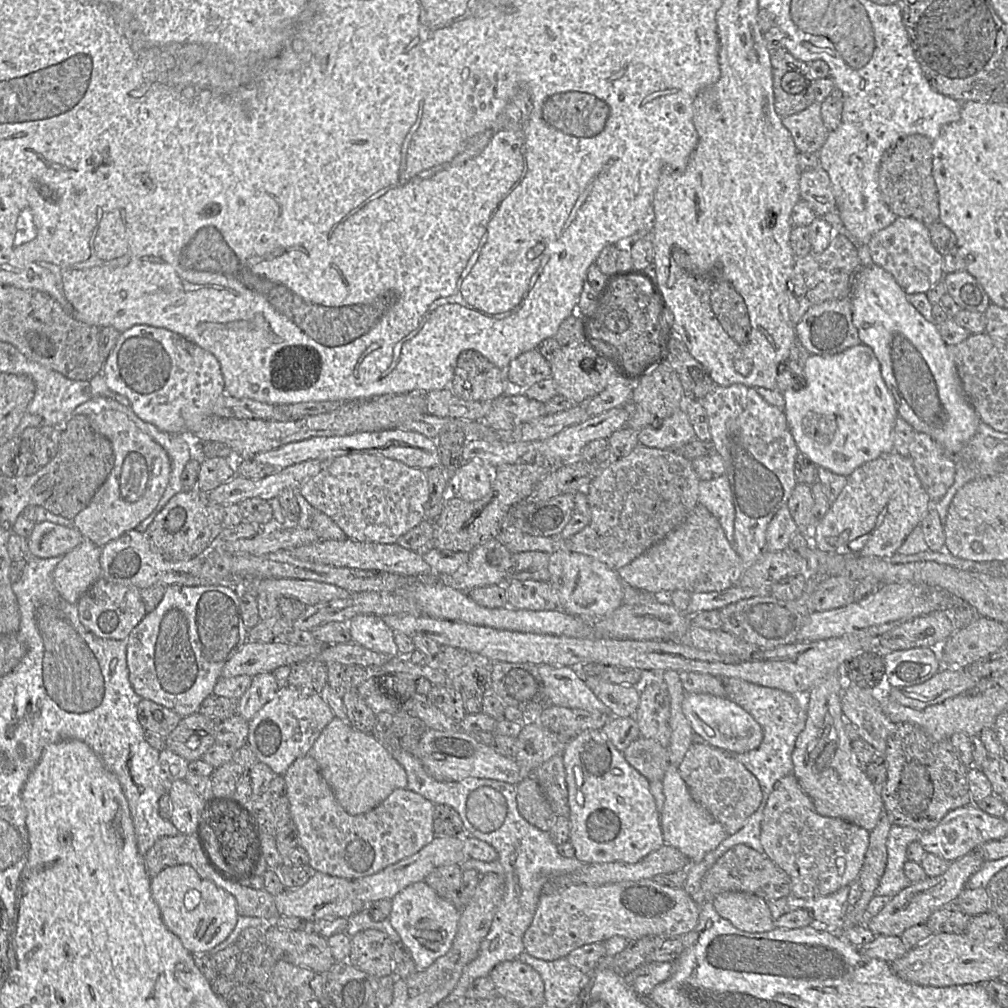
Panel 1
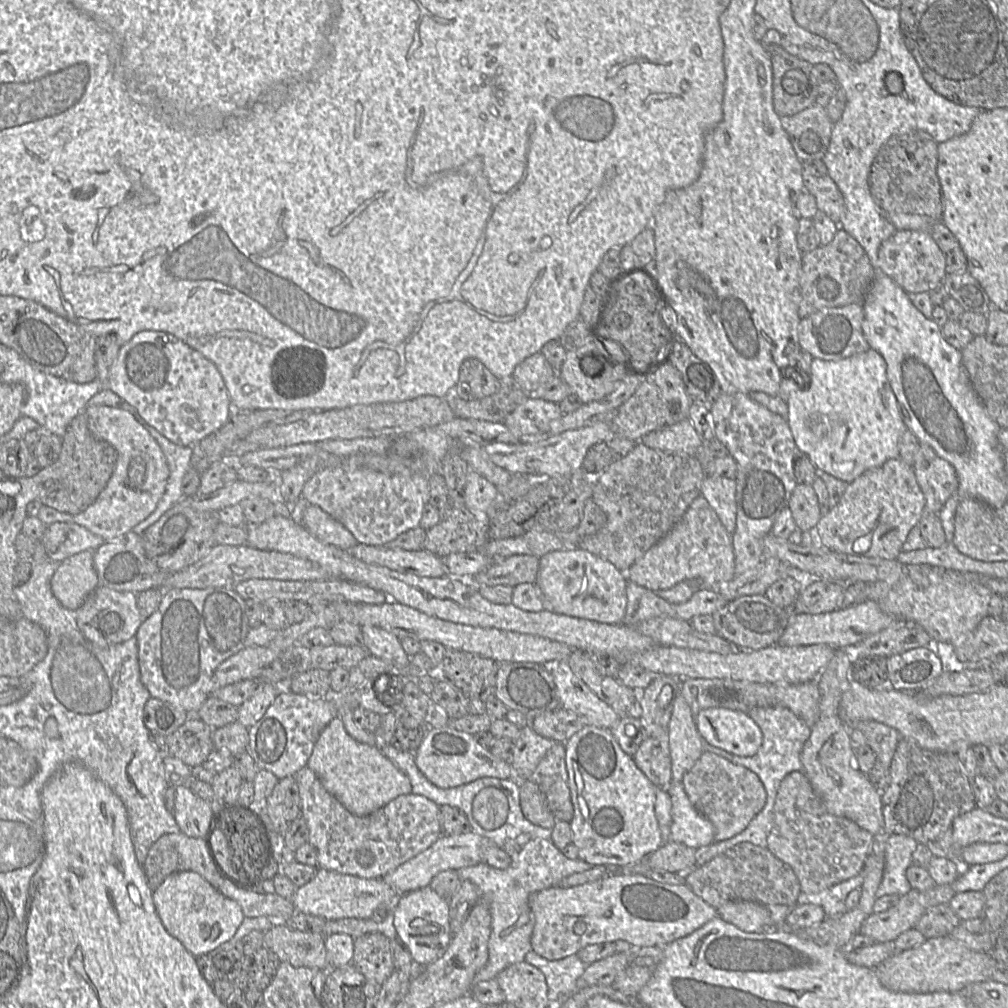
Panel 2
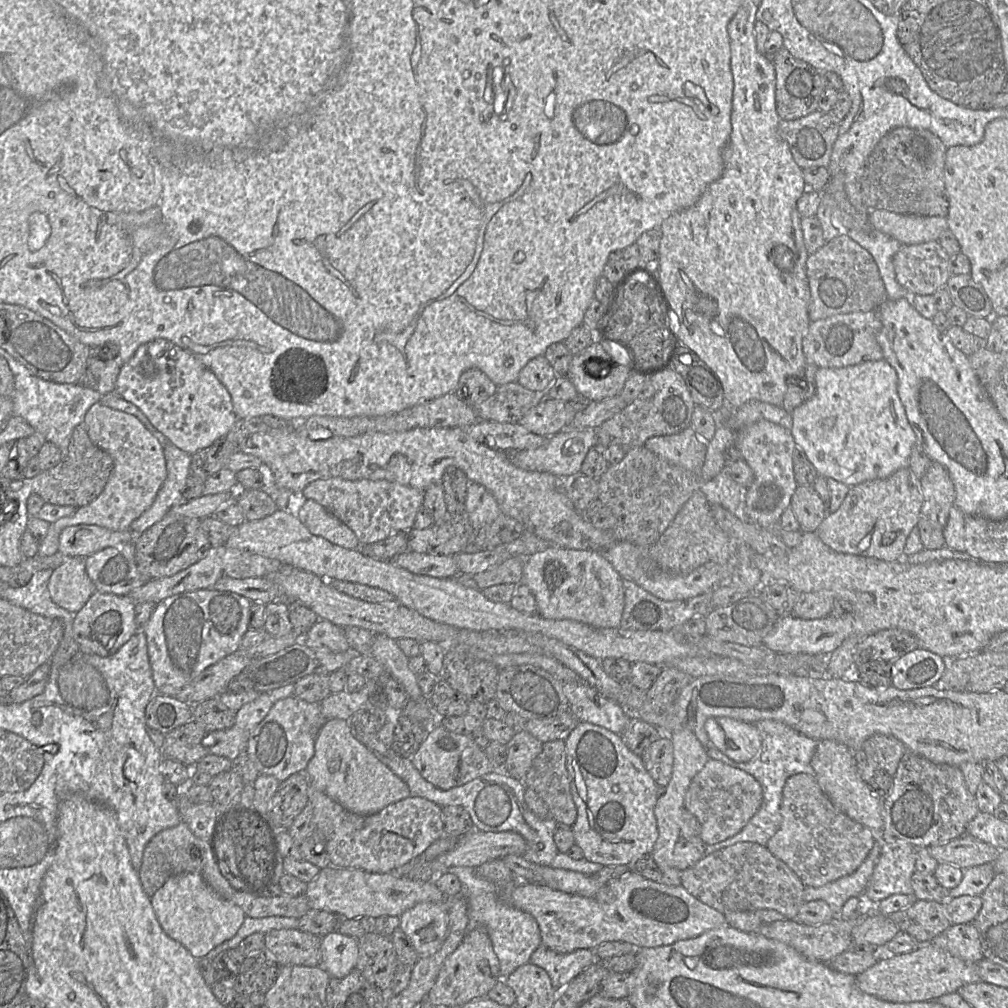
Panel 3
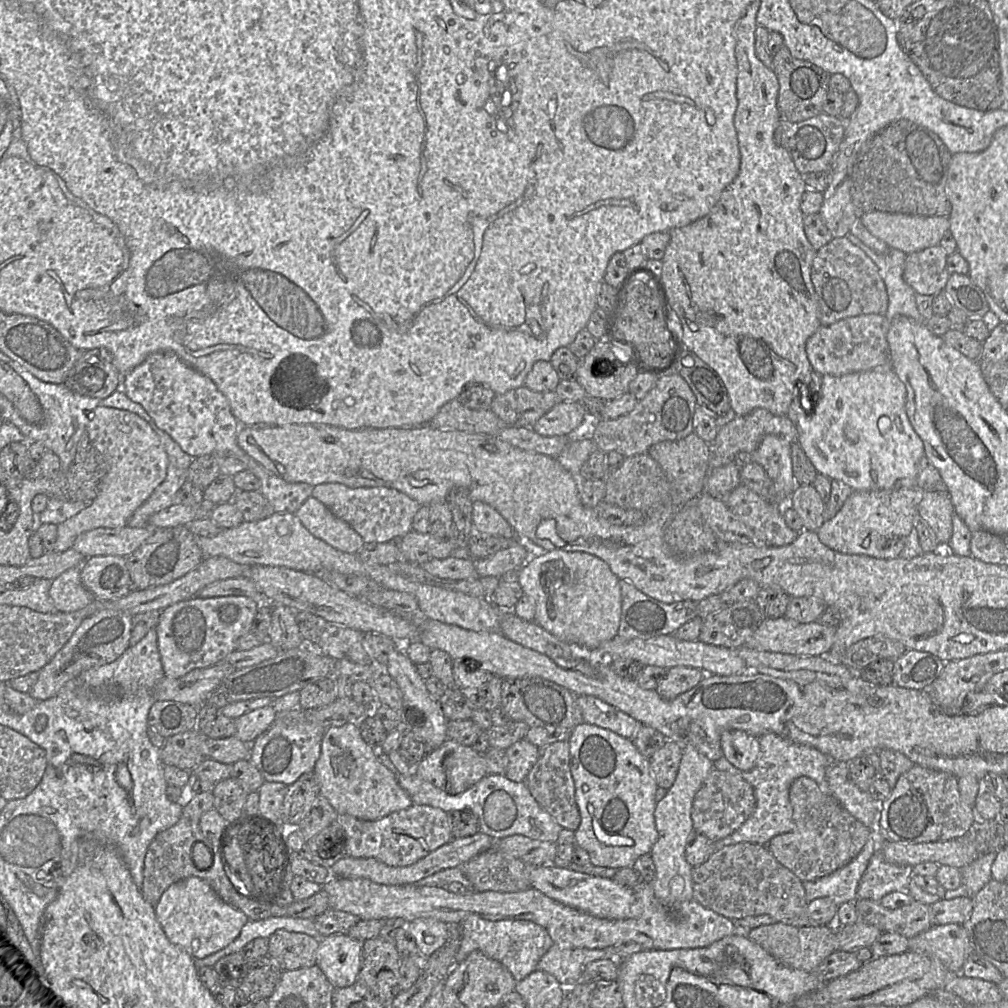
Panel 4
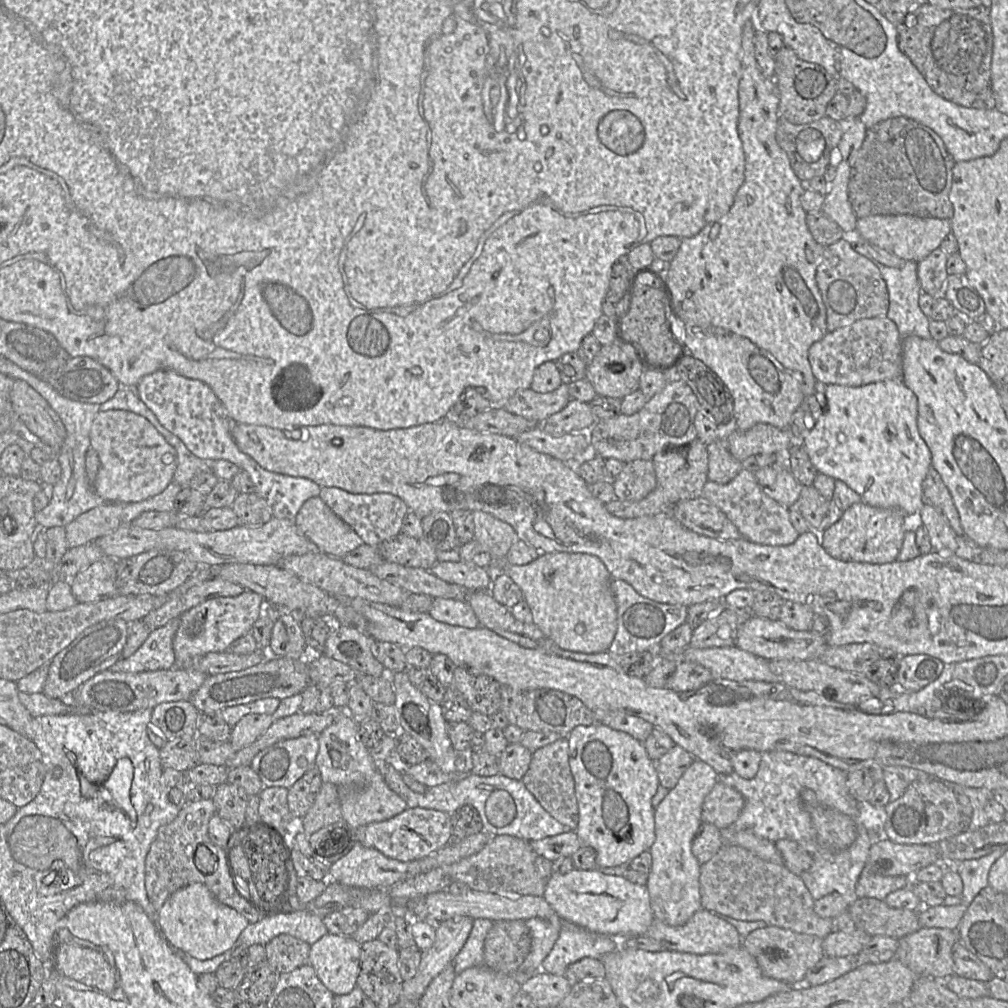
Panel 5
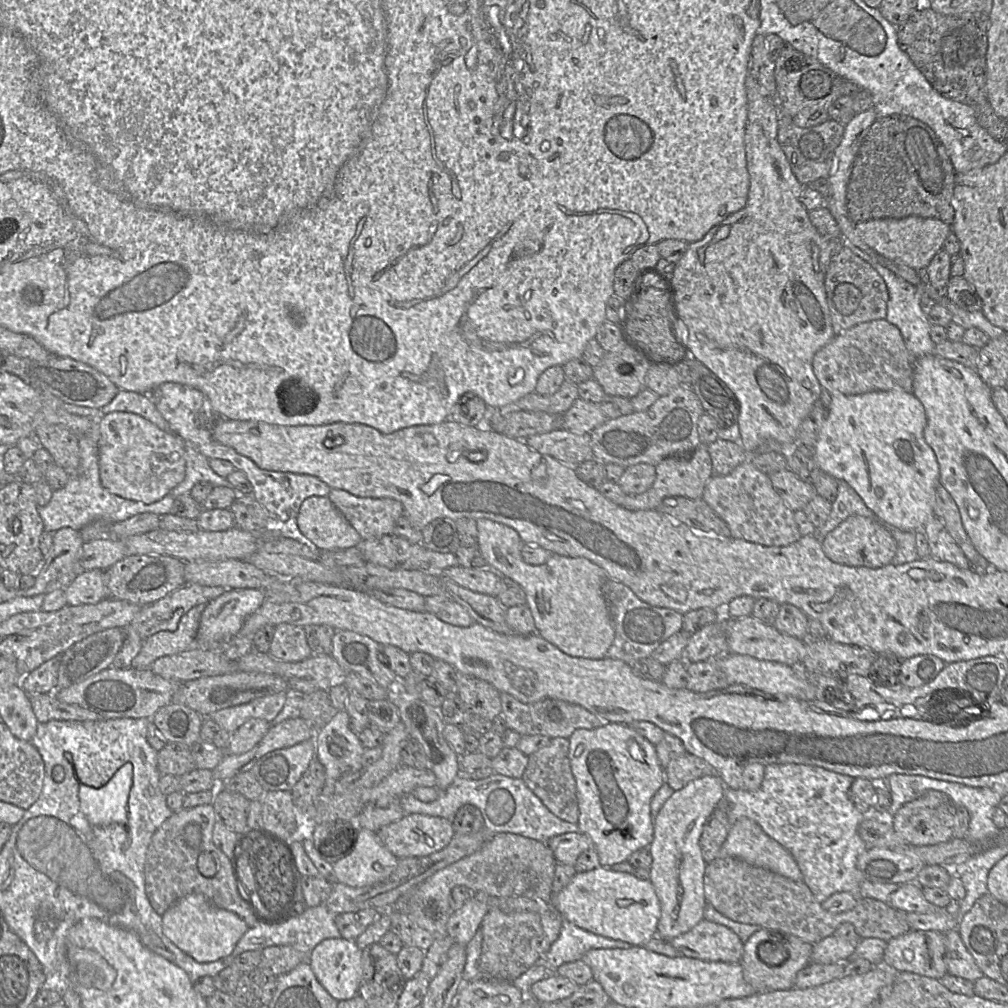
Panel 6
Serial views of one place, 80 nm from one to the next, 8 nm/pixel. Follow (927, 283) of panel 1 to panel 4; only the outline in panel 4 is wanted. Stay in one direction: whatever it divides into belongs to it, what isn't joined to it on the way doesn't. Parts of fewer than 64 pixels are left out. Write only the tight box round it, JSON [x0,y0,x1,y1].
[903,244,950,295]

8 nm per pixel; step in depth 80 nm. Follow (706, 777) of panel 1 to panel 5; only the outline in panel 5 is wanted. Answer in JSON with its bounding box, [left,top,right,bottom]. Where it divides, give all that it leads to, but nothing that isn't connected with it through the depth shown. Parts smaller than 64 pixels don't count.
[702,780,745,830]

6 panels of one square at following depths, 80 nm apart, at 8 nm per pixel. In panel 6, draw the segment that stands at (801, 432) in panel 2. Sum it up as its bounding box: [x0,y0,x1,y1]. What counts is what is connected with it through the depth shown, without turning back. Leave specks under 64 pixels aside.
[813,390,940,531]

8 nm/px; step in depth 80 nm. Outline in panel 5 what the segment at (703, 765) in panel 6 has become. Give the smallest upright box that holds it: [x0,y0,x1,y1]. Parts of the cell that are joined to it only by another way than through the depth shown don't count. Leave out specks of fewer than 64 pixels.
[655,747,694,790]

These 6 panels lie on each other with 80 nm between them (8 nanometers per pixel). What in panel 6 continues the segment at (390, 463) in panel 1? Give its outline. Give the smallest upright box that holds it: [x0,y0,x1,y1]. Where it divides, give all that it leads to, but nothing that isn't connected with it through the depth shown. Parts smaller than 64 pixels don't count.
[328,489,404,540]

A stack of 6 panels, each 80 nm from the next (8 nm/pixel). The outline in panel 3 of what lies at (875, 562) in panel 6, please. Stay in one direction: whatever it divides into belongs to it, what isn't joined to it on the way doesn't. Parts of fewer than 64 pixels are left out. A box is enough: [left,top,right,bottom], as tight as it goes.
[816,467,922,561]

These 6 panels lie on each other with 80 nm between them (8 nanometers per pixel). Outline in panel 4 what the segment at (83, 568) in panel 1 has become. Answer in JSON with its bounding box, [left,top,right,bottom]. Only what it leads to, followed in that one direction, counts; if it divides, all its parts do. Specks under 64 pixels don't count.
[49,567,94,612]

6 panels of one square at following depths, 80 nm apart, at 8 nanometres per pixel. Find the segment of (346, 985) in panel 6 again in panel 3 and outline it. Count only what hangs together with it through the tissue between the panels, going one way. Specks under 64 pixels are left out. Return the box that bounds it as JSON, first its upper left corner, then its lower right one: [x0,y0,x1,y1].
[321,932,358,978]

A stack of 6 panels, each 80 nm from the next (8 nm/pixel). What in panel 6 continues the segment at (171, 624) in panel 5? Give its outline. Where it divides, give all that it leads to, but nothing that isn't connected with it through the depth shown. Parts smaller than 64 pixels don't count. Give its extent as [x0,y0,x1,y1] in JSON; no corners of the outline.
[131,604,205,669]

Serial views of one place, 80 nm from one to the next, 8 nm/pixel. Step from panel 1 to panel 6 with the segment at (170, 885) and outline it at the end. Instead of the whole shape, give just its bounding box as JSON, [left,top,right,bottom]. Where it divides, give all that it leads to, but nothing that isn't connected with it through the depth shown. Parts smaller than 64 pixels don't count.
[161,894,249,963]

